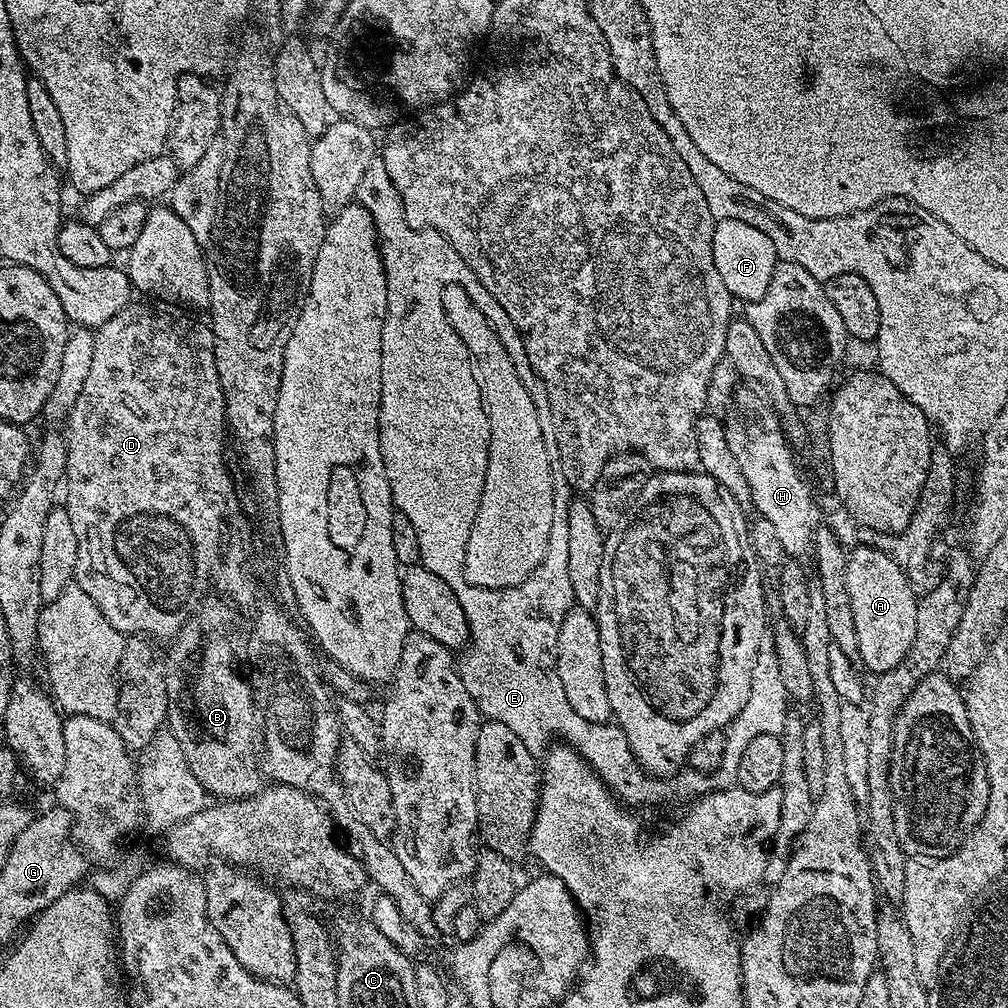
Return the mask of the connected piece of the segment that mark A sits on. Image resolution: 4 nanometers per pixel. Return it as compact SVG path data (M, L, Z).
M854 548L848 552L846 562L846 594L850 594L850 611L854 614L854 634L858 640L855 655L872 674L879 674L894 670L908 656L918 623L918 592L898 562L880 550Z

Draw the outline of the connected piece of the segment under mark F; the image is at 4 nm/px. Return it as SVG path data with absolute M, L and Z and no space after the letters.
M722 219L716 223L711 249L718 274L733 299L744 300L746 304L760 301L780 260L773 239L740 219Z

